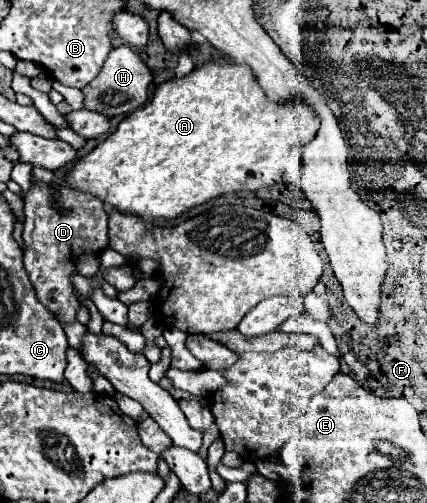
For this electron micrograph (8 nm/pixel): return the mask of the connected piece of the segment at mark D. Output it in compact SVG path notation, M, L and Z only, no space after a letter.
M30 179L32 187L24 195L24 267L36 289L38 301L44 303L60 323L76 323L80 301L74 295L70 275L76 273L76 261L82 253L102 253L108 249L108 215L98 197L72 187L54 189L52 183Z

